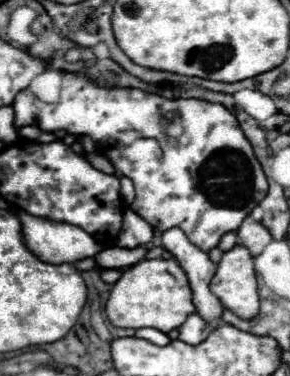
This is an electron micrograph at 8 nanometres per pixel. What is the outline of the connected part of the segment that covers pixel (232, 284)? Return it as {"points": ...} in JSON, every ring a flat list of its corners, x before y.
{"points":[[235,246,225,252,211,280,211,292,241,320,251,320,259,312,257,278,253,256,245,246]]}

